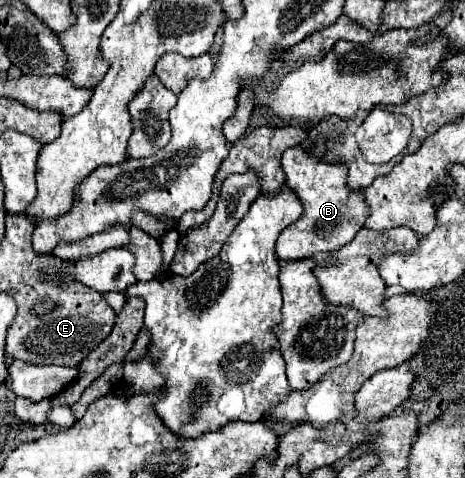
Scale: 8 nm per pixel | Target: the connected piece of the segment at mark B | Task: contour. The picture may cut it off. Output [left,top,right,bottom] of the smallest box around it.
[275,147,367,261]

